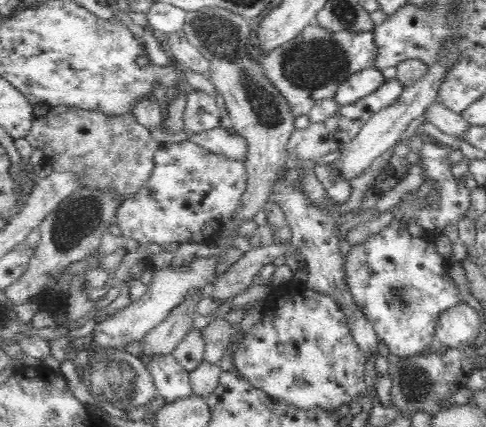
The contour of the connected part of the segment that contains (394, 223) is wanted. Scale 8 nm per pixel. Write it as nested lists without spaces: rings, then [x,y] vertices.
[[[394,219],[382,231],[368,235],[364,241],[354,243],[348,248],[348,254],[341,257],[343,283],[349,293],[351,305],[369,321],[380,341],[388,347],[393,359],[414,356],[435,343],[435,327],[442,313],[464,305],[460,285],[450,275],[452,260],[446,259],[438,250],[436,242],[426,237],[414,237],[408,232],[406,224]]]

